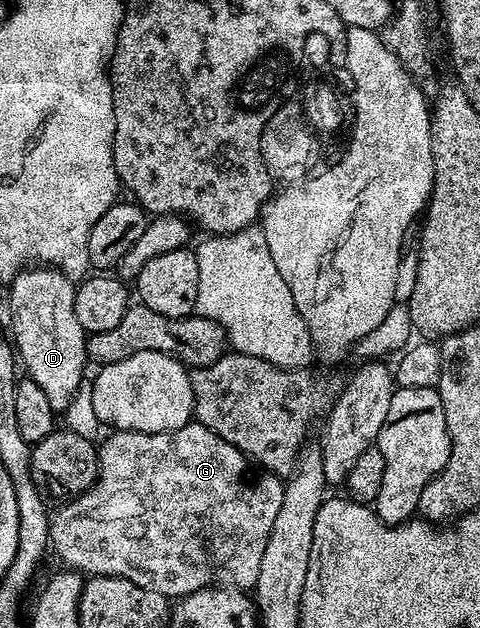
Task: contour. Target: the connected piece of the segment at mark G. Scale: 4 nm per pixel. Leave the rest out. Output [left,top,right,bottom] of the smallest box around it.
[49,422,283,598]

